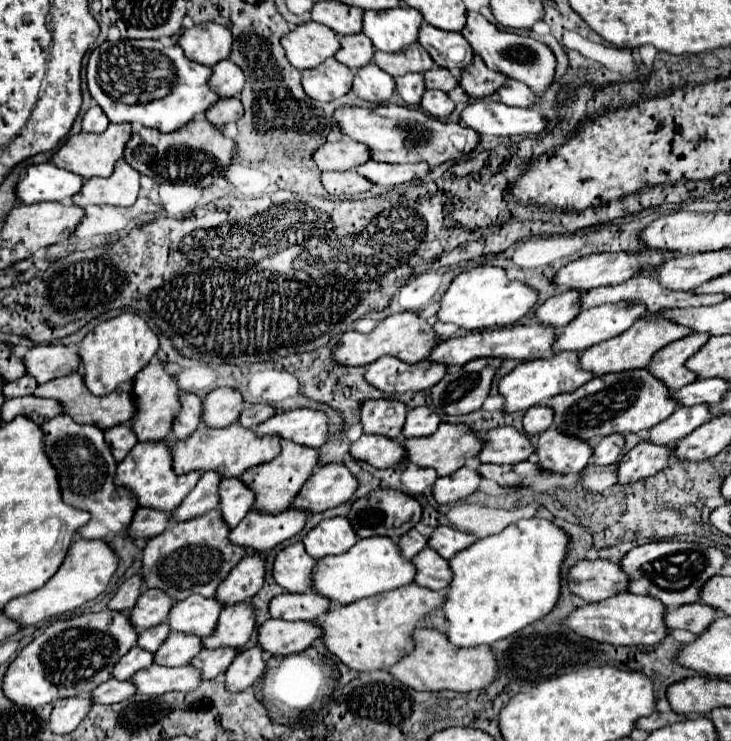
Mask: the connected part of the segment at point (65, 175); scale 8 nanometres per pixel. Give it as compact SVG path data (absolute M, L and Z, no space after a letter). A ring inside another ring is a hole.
M52 163L30 165L26 177L18 183L18 195L22 203L42 203L42 201L64 201L74 197L84 185L84 177L60 169Z

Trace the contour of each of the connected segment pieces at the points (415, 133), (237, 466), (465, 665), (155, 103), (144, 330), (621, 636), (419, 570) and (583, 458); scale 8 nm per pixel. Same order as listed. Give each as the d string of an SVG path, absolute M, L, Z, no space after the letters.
M376 105L376 107L340 107L336 111L340 129L354 141L366 143L374 161L384 163L418 163L428 161L432 167L444 161L458 161L480 143L480 135L458 123L442 123L432 115L424 115L420 109L408 109L400 105Z
M232 423L222 429L210 429L200 425L188 439L184 441L168 441L168 449L172 455L172 469L176 475L190 471L216 471L220 477L240 477L246 469L256 467L268 459L276 457L280 451L280 439L256 439L254 431Z
M418 627L412 633L412 639L416 643L414 651L406 655L396 665L388 667L386 671L400 683L416 689L416 691L472 691L472 689L484 689L496 679L496 661L490 651L490 647L452 647L444 635L440 635L434 629Z
M154 39L104 41L90 53L86 75L92 99L112 123L142 123L162 133L184 127L220 99L208 85L210 67L190 61L182 47L164 47Z
M122 313L96 325L78 345L78 355L82 359L82 375L88 391L92 395L106 395L114 391L120 383L128 383L134 375L148 365L148 361L158 351L158 337L136 313Z
M618 593L610 599L598 601L598 603L588 603L578 609L574 609L566 619L560 623L590 641L598 643L608 643L608 645L656 645L666 637L666 627L662 623L662 613L664 605L658 599L648 599L644 595L634 595L634 593Z
M426 547L416 557L412 557L412 563L416 567L414 583L418 583L420 587L428 587L438 593L448 587L448 579L452 579L452 573L448 571L448 561L436 555L436 551Z
M548 429L536 443L536 455L540 471L568 475L582 473L592 457L592 447L584 443L584 439L570 439L568 435L560 435L556 429Z

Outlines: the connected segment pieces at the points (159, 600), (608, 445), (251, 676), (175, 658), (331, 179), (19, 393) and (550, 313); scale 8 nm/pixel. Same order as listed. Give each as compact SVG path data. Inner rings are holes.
M144 589L136 605L128 611L128 619L132 627L144 631L148 627L164 623L164 615L168 615L168 607L172 607L168 595L156 589Z
M608 435L598 445L594 445L594 463L596 465L614 465L622 453L624 437Z
M260 647L242 649L242 651L238 651L232 665L224 673L224 677L226 677L224 685L232 693L244 691L244 689L252 687L262 677L264 669L266 669L264 651L260 651Z
M168 635L160 649L154 653L154 663L164 667L188 665L188 659L200 651L200 639L196 635Z
M348 171L348 173L322 173L322 183L326 187L326 191L330 195L336 197L346 197L346 195L354 195L354 193L366 193L372 189L372 181L368 181L366 177L358 175L356 171Z
M24 375L12 383L6 383L2 393L6 399L12 399L12 397L26 397L26 395L32 395L34 389L36 389L36 379L32 379L30 375Z
M564 291L558 293L554 297L550 297L544 305L540 305L534 313L536 321L548 327L564 327L568 325L578 313L580 313L580 305L576 303L576 295L580 295L578 291Z

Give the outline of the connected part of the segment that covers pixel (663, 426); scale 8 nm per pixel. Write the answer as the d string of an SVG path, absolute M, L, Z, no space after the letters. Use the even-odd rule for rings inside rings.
M708 405L704 407L678 407L668 419L650 429L648 441L654 445L672 447L676 441L690 435L696 427L708 421Z

